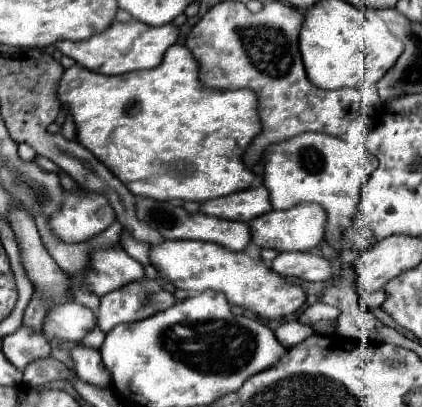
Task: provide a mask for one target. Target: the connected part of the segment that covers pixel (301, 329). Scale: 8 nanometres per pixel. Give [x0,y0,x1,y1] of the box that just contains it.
[275,319,313,347]

